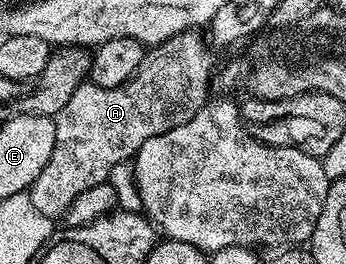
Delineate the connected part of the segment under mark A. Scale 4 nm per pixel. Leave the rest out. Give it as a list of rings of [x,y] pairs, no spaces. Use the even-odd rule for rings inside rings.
[[[197,32],[181,33],[162,45],[149,50],[138,73],[120,87],[105,89],[84,83],[76,87],[72,99],[64,103],[56,123],[56,147],[52,147],[52,159],[44,171],[30,184],[29,195],[36,211],[51,219],[61,218],[72,207],[73,200],[97,184],[109,182],[110,173],[116,166],[129,162],[135,153],[156,135],[172,127],[180,127],[203,109],[212,93],[212,74],[215,72],[214,57],[206,50],[207,42],[198,38]]]

